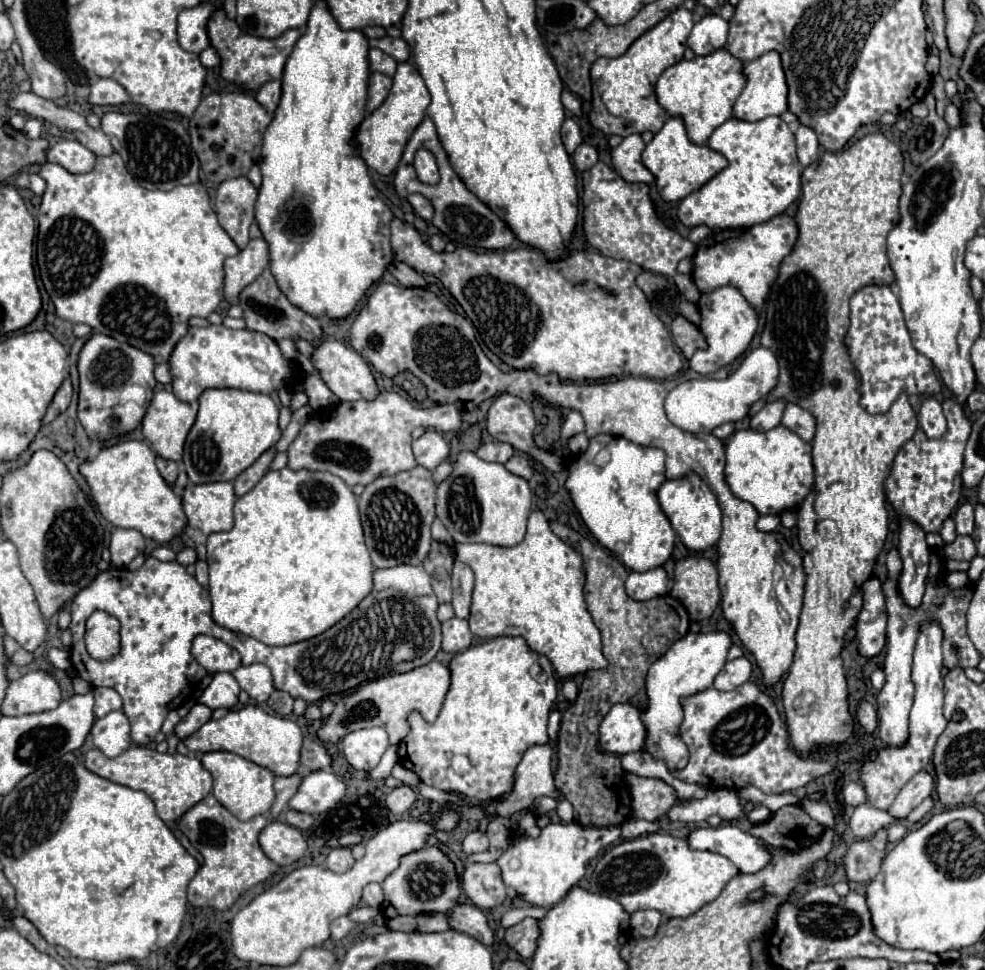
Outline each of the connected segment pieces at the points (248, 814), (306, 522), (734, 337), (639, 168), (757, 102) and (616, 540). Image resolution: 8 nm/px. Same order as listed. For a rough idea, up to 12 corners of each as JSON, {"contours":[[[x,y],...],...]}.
{"contours":[[[205,752],[213,796],[239,820],[265,814],[275,776],[233,752]],[[267,472],[209,534],[213,620],[267,646],[373,590],[357,498]],[[735,286],[701,294],[697,374],[749,348],[757,312]],[[641,134],[623,138],[611,154],[623,180],[651,184],[655,176],[641,162]],[[779,52],[745,64],[747,86],[733,106],[739,120],[787,110]],[[599,434],[567,458],[585,526],[629,570],[667,562],[665,452]]]}

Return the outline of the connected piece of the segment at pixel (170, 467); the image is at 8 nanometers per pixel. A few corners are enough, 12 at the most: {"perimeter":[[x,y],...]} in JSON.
{"perimeter":[[157,456],[157,468],[167,484],[177,478],[177,462]]}

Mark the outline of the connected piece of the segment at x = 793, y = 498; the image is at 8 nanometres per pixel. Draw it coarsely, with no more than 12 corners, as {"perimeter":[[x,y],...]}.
{"perimeter":[[785,426],[727,440],[731,492],[761,516],[813,490],[811,444]]}

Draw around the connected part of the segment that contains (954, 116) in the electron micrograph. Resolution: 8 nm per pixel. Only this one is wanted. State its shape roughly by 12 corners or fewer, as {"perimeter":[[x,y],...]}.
{"perimeter":[[953,104],[945,108],[944,119],[949,127],[961,124],[959,109]]}

